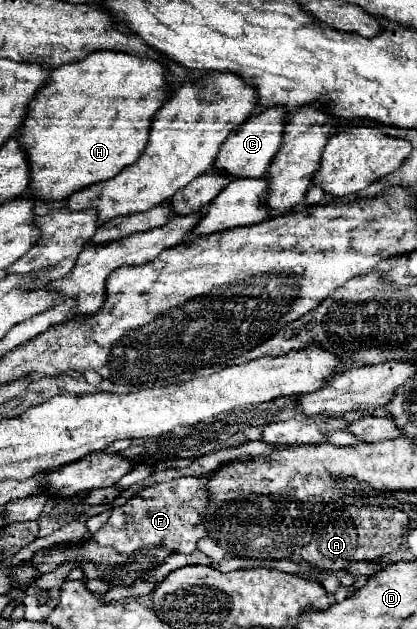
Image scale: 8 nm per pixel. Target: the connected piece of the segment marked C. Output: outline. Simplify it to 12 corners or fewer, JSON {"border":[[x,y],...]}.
{"border":[[286,108],[234,128],[214,168],[264,176],[282,148]]}

